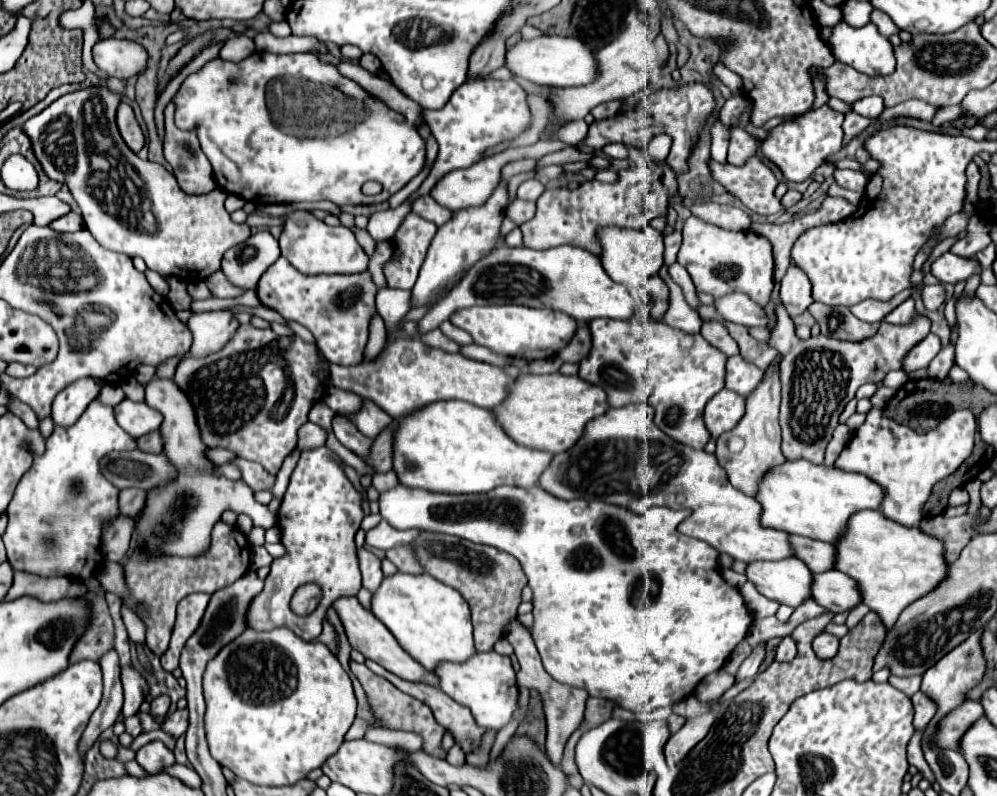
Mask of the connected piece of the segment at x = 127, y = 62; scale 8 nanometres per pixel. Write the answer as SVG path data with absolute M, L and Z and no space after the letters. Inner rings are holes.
M100 39L94 45L94 63L110 77L130 79L146 71L148 51L130 39Z

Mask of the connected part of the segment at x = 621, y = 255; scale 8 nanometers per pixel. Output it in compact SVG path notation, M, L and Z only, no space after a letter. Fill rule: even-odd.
M644 227L640 231L630 229L602 229L600 231L600 243L602 243L602 267L612 277L612 281L622 283L626 287L640 289L650 277L654 277L660 267L664 265L664 243L662 233L652 231L650 227Z

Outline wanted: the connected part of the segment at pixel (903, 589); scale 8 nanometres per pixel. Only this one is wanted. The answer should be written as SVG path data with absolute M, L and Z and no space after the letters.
M858 511L848 523L844 535L834 543L836 557L834 569L846 573L858 583L862 603L868 609L878 611L886 627L894 627L898 615L916 599L930 593L948 571L946 561L942 559L942 543L922 535L918 529L902 527L886 517L880 511Z

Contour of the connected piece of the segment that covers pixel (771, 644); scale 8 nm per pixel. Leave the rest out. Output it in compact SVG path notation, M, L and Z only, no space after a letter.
M780 638L771 639L766 643L766 657L759 667L759 672L764 671L775 659L775 649L778 646Z

